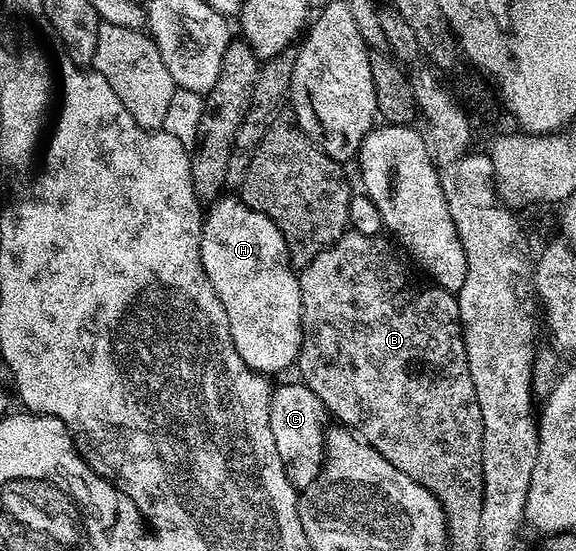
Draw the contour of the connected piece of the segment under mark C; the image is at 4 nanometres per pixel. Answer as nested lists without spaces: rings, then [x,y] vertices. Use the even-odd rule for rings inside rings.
[[[294,381],[287,385],[273,386],[270,395],[270,418],[272,439],[276,439],[276,451],[280,451],[280,459],[286,468],[288,479],[295,489],[301,491],[306,489],[308,483],[312,483],[312,479],[316,479],[316,475],[322,470],[322,459],[326,455],[326,435],[324,424],[322,425],[322,401],[308,386]]]

